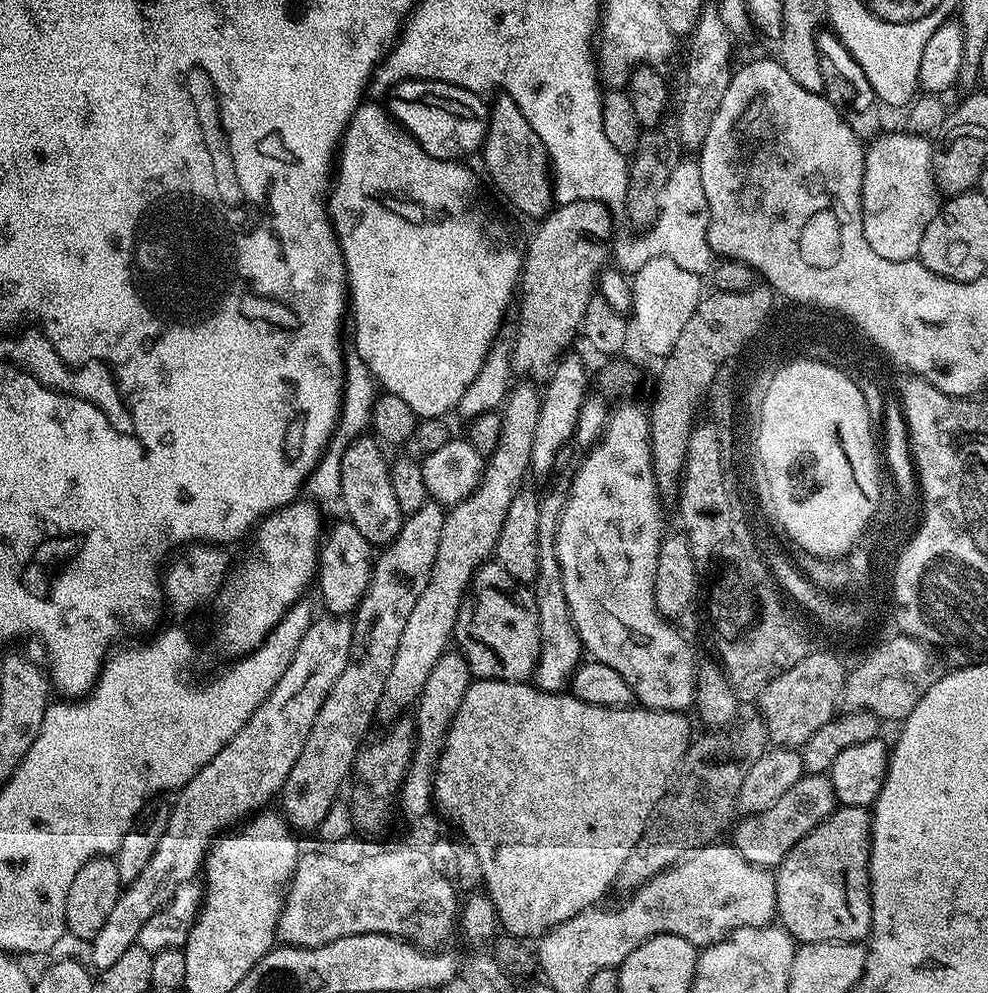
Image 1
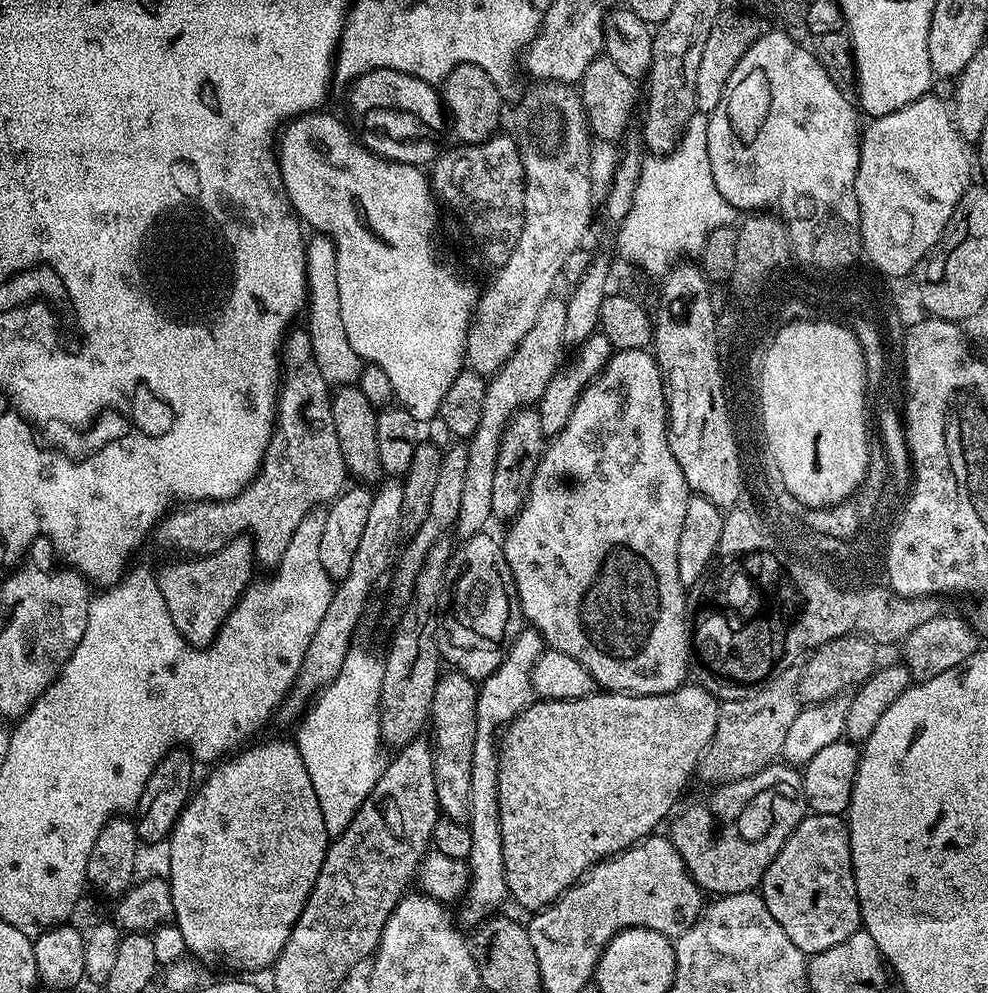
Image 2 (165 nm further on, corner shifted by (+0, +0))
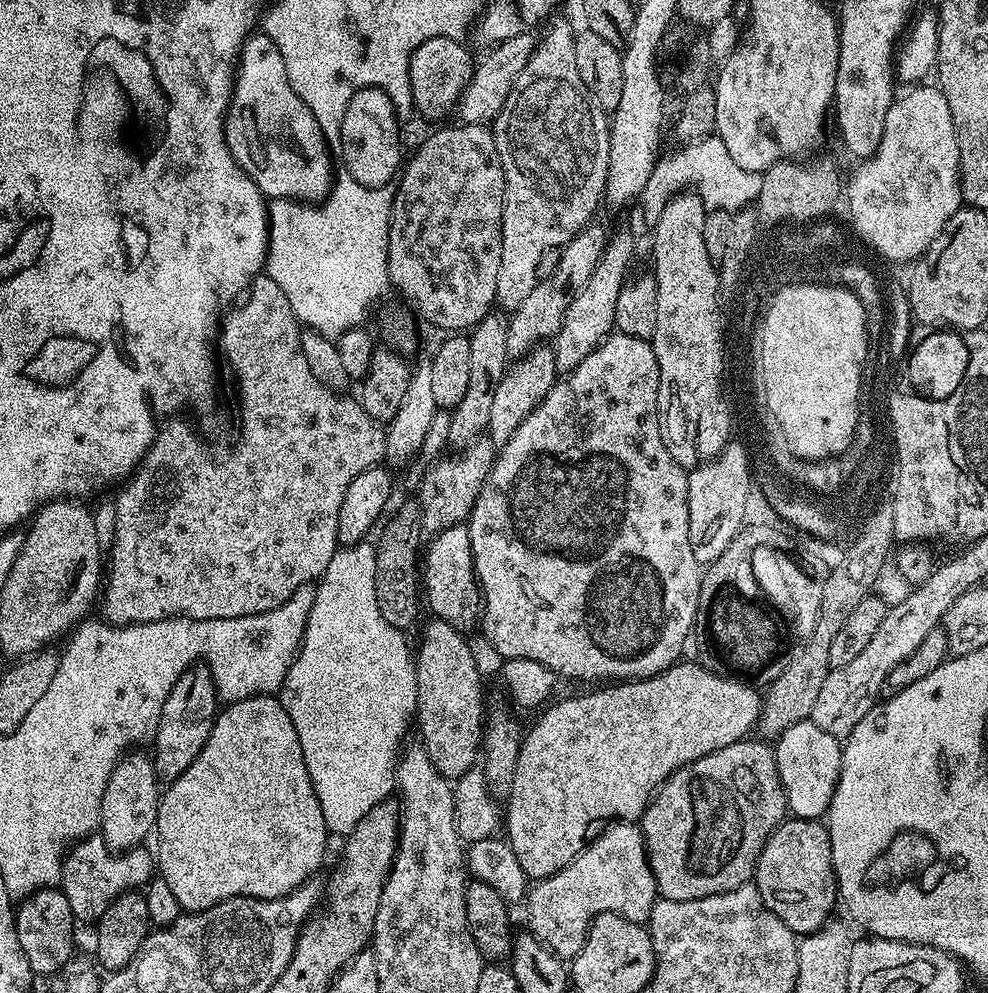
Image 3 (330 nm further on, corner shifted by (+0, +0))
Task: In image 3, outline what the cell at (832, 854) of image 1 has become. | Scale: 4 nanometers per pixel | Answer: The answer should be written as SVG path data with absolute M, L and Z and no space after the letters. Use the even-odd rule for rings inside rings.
M785 819L770 834L756 860L754 883L762 902L782 918L797 937L817 932L829 923L832 907L838 904L836 871L832 869L832 847L827 823L820 820Z

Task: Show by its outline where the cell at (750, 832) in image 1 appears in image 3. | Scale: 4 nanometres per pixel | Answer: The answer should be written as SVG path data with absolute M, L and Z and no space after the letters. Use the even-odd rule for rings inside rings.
M745 738L734 742L730 746L722 746L722 750L714 750L710 754L706 754L686 766L682 766L674 775L668 777L660 785L655 795L653 795L648 808L639 821L638 827L644 833L644 851L648 853L648 864L651 866L652 873L656 879L656 891L663 899L697 900L698 898L713 896L714 894L726 894L730 890L749 883L753 879L756 871L756 860L760 856L760 851L764 849L764 843L770 838L772 831L784 823L786 813L788 812L788 803L784 797L784 787L778 774L775 747L763 739L752 739Z

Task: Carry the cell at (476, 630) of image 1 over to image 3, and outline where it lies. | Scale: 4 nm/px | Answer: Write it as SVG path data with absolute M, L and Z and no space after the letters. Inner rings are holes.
M455 524L442 530L427 541L428 553L422 556L422 596L428 599L431 615L444 620L450 626L469 630L474 624L474 616L482 612L482 597L475 578L472 543L464 524Z

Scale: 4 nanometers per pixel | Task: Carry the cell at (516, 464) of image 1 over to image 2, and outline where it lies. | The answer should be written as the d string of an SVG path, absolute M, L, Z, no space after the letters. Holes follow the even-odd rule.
M553 294L546 302L542 302L542 310L538 310L538 318L534 318L534 326L526 333L526 338L518 342L518 348L514 354L510 354L508 361L493 374L486 384L486 402L482 402L482 418L478 421L478 430L467 441L468 457L466 458L466 482L462 485L462 506L458 506L458 518L454 525L454 532L460 538L467 538L476 532L485 531L489 527L488 520L493 519L490 506L490 494L494 490L494 466L498 464L498 450L500 439L506 430L506 426L512 420L512 413L519 412L521 408L535 405L542 398L542 390L546 390L546 382L555 372L562 367L560 355L566 351L564 334L566 332L566 306L567 299L558 298Z

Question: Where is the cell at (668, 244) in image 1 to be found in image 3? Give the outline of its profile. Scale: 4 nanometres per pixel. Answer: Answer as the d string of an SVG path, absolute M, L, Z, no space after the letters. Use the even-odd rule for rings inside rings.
M713 134L706 137L705 140L695 140L693 144L685 144L677 147L677 149L677 152L670 153L665 160L663 157L652 171L648 190L642 197L644 216L648 219L648 222L655 222L662 214L668 201L685 190L691 190L700 196L705 209L717 208L720 212L736 212L739 208L746 207L747 204L749 207L758 198L758 194L762 190L761 173L742 170L742 166L738 166L738 162L734 162L734 158L730 158L730 150L726 150L726 146L721 142L719 136Z

